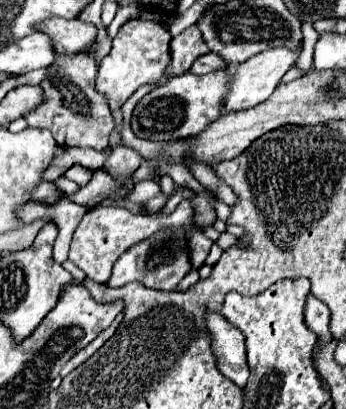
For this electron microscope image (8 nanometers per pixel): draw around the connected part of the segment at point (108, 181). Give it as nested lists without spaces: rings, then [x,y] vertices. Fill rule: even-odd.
[[[96,170],[92,180],[84,188],[80,188],[78,192],[74,192],[74,194],[58,194],[58,196],[52,196],[52,198],[40,198],[40,200],[32,200],[32,202],[44,204],[44,206],[54,206],[60,200],[70,200],[70,202],[76,202],[76,204],[86,204],[88,200],[96,198],[98,194],[104,194],[104,192],[114,190],[114,188],[118,188],[114,178],[108,172],[104,172],[104,170]]]

